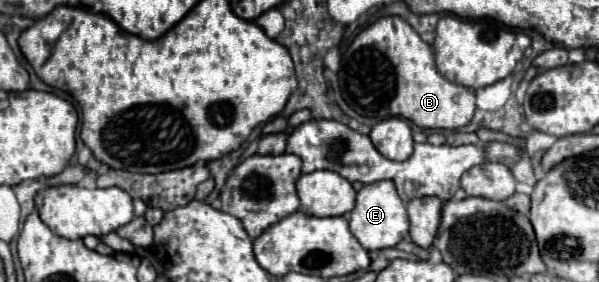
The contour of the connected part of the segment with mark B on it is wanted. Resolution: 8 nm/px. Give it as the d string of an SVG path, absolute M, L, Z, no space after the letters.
M381 17L353 39L343 53L339 83L349 107L365 117L387 119L395 115L423 129L459 129L475 113L475 93L447 81L437 71L431 47L401 17Z

